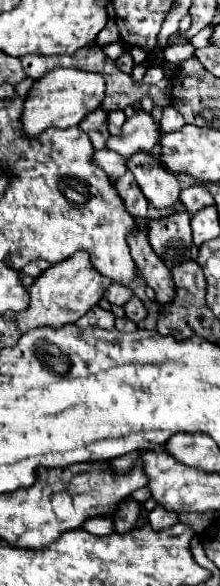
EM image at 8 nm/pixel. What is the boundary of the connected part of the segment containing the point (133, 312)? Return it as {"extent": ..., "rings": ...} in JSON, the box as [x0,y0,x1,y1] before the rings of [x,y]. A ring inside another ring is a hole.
{"extent":[123,295,147,323],"rings":[[[133,295],[133,297],[123,305],[123,309],[125,309],[127,319],[131,319],[133,323],[143,321],[143,319],[145,319],[145,315],[147,315],[147,311],[145,311],[145,307],[143,307],[141,299],[139,299],[139,297],[135,297],[135,295]]]}

